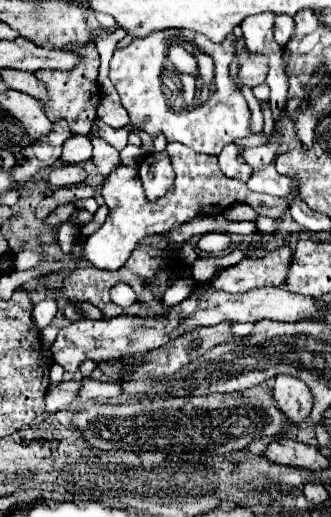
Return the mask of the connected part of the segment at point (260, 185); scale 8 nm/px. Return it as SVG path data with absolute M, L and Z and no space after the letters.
M268 164L260 170L254 170L252 174L254 178L254 192L264 192L270 196L284 196L288 194L288 190L292 190L292 178L288 176L280 176L274 168L274 164Z

